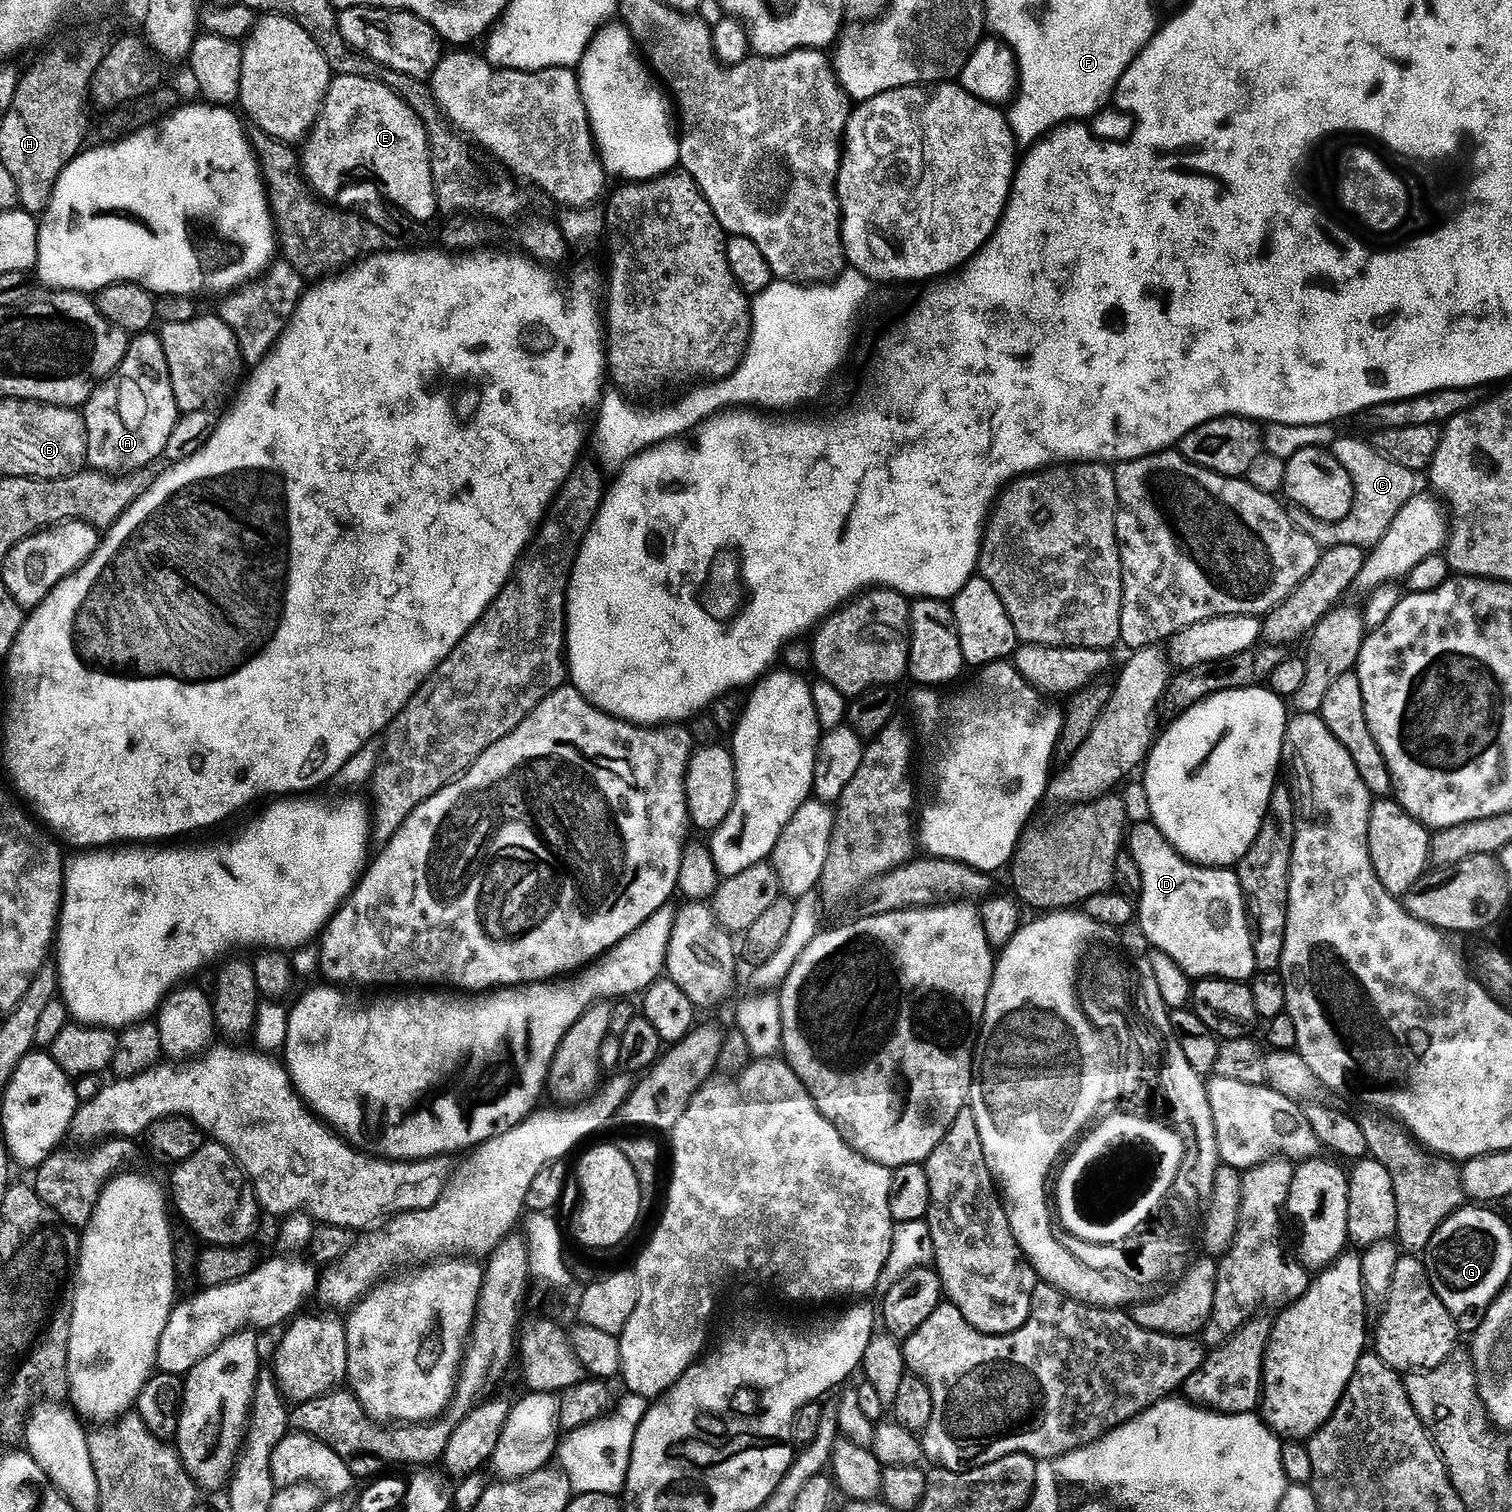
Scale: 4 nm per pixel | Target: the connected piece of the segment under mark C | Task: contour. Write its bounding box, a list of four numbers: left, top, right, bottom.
[1306,440,1418,550]

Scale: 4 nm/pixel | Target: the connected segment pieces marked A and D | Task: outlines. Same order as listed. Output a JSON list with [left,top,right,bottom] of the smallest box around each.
[[82,330,182,478],[1126,822,1258,981]]

